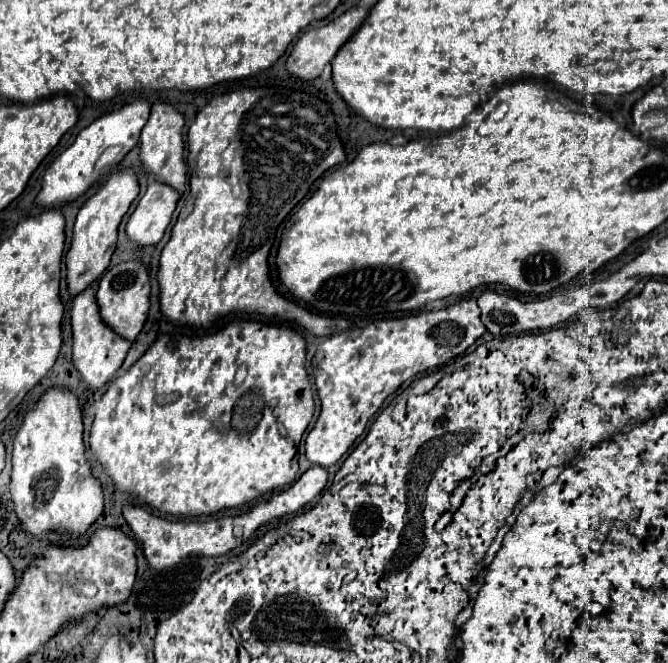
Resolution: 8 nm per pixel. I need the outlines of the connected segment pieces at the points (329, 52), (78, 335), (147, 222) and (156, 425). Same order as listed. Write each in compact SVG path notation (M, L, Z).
M351 7L349 11L345 11L341 17L333 19L331 23L323 25L323 27L315 27L315 29L309 29L307 33L303 33L299 37L299 41L293 45L293 51L289 53L287 57L287 73L293 75L293 77L299 77L299 79L315 79L321 75L323 67L335 57L335 53L339 51L339 47L353 35L353 31L361 25L361 21L365 19L369 7Z
M85 289L73 299L71 325L73 325L73 357L71 357L73 367L89 387L101 389L115 377L117 369L123 365L131 343L115 337L115 333L111 333L111 329L107 329L107 325L99 321L99 307L95 305L93 289Z
M151 181L145 195L127 221L127 237L137 245L157 245L175 211L179 193L163 183Z
M233 319L225 329L187 339L181 337L177 345L169 341L167 335L159 337L147 351L145 355L121 377L117 377L105 395L101 397L95 413L95 421L91 427L91 437L89 437L89 447L93 451L93 457L99 461L99 465L105 469L109 479L113 481L115 489L119 493L125 493L127 497L149 505L155 511L175 515L175 517L211 517L219 511L229 511L229 509L239 509L247 505L249 501L255 501L263 495L271 495L273 489L281 489L291 485L297 479L299 473L299 459L297 459L297 445L309 427L309 421L313 419L313 391L311 383L307 379L305 371L305 339L287 327L277 327L277 325L265 325L261 321L251 321L251 319Z

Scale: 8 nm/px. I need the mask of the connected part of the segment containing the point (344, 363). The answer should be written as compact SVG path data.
M475 299L455 303L441 311L423 311L417 315L409 315L401 318L382 319L369 323L364 328L348 329L325 339L319 343L315 359L313 359L313 377L317 385L317 393L321 399L321 413L315 423L315 427L309 431L305 439L307 459L313 465L331 467L335 465L347 449L353 445L353 441L365 431L367 421L379 411L383 401L393 395L401 383L407 379L425 373L433 367L445 365L447 361L461 355L469 345L473 345L481 335L485 333L485 325L479 317L479 307Z

